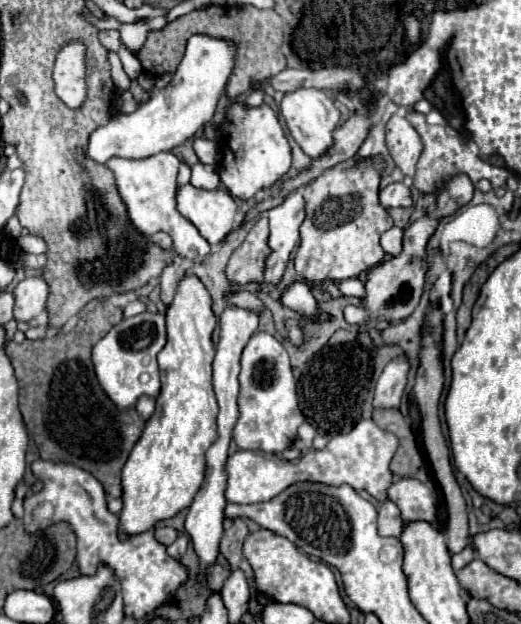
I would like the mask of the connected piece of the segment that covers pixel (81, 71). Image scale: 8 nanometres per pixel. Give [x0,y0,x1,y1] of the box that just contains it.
[54,40,86,110]

